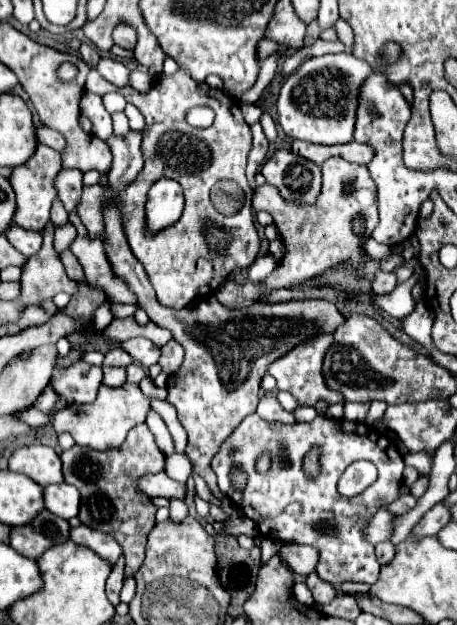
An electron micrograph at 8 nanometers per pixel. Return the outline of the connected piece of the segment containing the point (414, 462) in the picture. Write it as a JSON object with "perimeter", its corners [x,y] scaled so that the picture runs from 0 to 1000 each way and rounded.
{"perimeter":[[[934,723],[895,725],[882,733],[886,744],[908,746],[917,760],[939,760],[947,733]]]}

